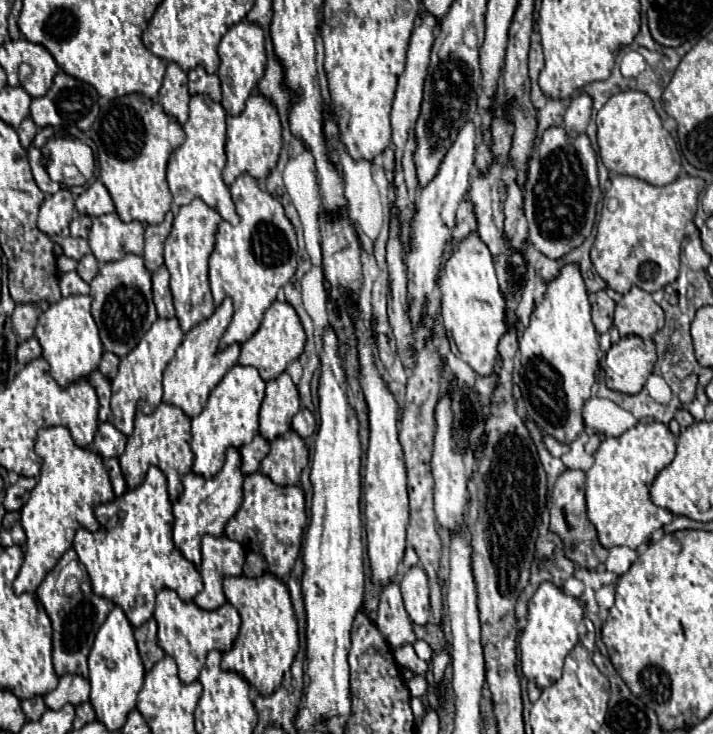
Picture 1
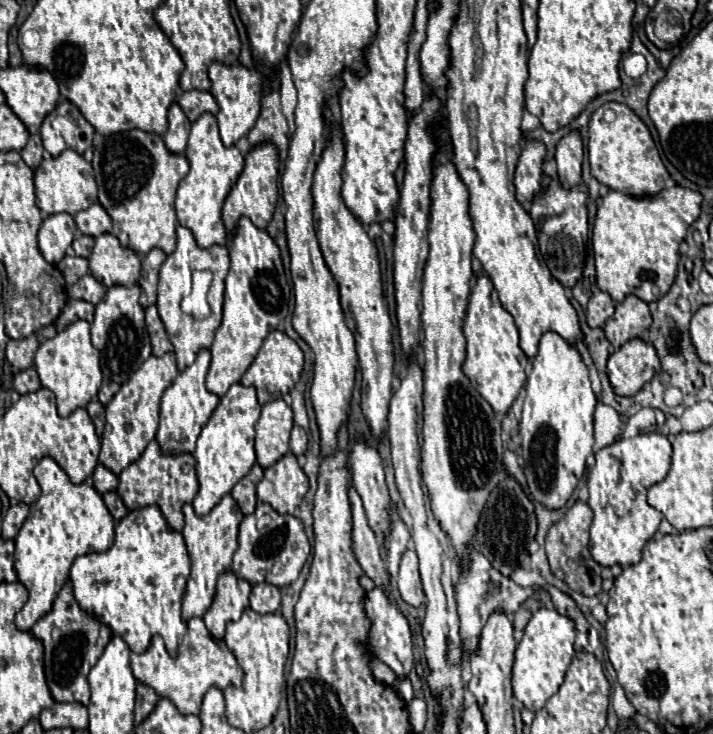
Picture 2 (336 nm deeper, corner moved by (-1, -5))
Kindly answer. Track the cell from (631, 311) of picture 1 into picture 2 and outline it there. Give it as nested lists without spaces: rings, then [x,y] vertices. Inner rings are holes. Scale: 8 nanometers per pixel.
[[[626,296],[622,304],[616,304],[616,312],[604,322],[604,336],[614,348],[620,348],[630,338],[642,336],[652,324],[648,304],[636,296]]]

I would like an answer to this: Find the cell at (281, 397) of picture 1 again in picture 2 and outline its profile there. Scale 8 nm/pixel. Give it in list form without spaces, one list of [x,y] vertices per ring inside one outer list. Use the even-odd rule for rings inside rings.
[[[274,400],[262,406],[260,420],[256,422],[256,462],[262,468],[270,468],[274,462],[278,462],[284,454],[288,454],[288,440],[292,430],[292,410],[284,400]]]

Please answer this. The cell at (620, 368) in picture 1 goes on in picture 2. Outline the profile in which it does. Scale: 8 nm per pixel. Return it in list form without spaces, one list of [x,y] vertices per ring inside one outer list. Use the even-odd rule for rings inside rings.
[[[632,338],[608,358],[608,374],[620,396],[634,396],[654,374],[660,372],[660,360],[652,344]]]

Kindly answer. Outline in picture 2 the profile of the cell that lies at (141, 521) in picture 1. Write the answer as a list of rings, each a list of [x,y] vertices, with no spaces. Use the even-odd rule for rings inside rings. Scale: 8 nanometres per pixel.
[[[146,506],[128,512],[128,516],[116,524],[116,540],[106,552],[78,556],[70,568],[70,582],[80,608],[86,614],[96,616],[102,624],[106,624],[136,654],[142,654],[150,648],[152,636],[162,636],[166,640],[170,654],[178,652],[178,644],[186,632],[186,624],[180,618],[180,606],[188,576],[190,556],[186,552],[184,538],[180,532],[168,528],[158,506]]]

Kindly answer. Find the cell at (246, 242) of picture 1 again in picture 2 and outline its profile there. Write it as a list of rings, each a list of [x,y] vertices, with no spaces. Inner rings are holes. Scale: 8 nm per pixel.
[[[240,218],[228,248],[232,264],[226,278],[224,318],[210,348],[212,360],[206,376],[206,388],[220,398],[232,384],[240,382],[242,374],[254,362],[264,338],[286,318],[290,298],[290,286],[282,268],[280,250],[266,230],[256,228],[248,218]]]

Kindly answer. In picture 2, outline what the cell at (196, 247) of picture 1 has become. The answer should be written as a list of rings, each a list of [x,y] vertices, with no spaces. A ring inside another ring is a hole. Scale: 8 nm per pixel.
[[[184,226],[176,228],[176,250],[172,252],[172,256],[168,256],[164,260],[164,264],[160,266],[160,280],[158,280],[158,314],[160,320],[164,322],[168,340],[174,346],[174,354],[178,360],[178,370],[182,372],[186,366],[190,366],[198,352],[202,348],[210,348],[212,340],[214,340],[214,332],[218,330],[220,322],[222,322],[222,302],[224,302],[224,278],[230,270],[230,254],[226,246],[210,246],[208,250],[200,248],[192,236],[192,232]],[[194,270],[210,270],[214,272],[214,282],[210,284],[210,292],[208,292],[208,304],[212,308],[212,314],[206,320],[194,320],[192,316],[184,316],[182,310],[182,300],[188,298],[188,294],[192,292],[194,286]]]

